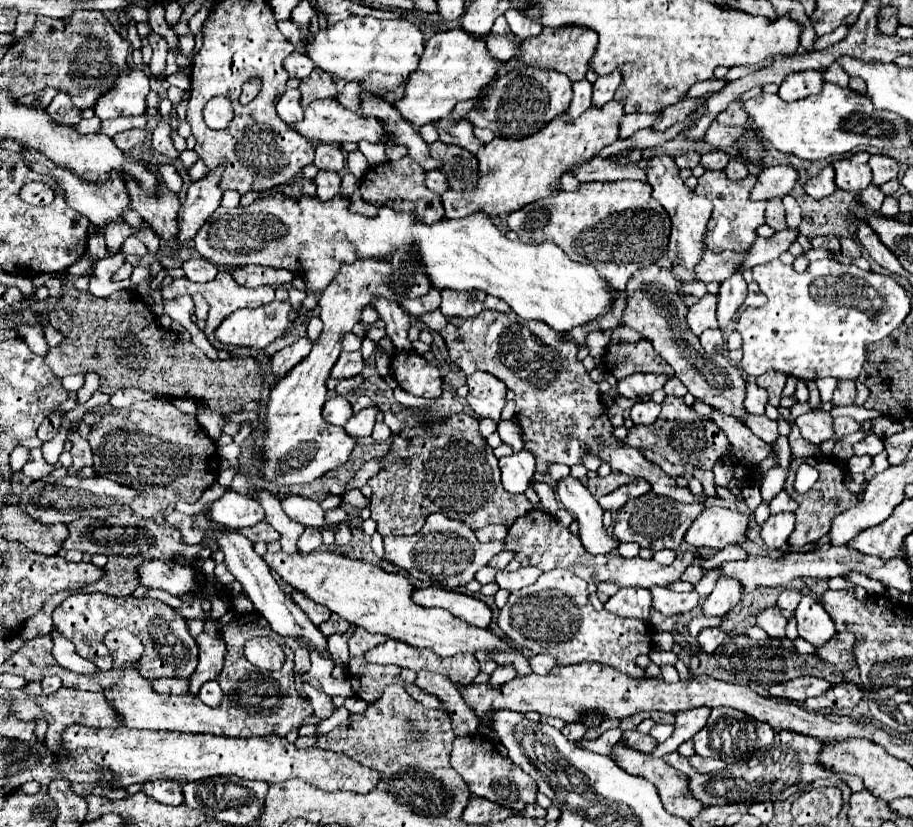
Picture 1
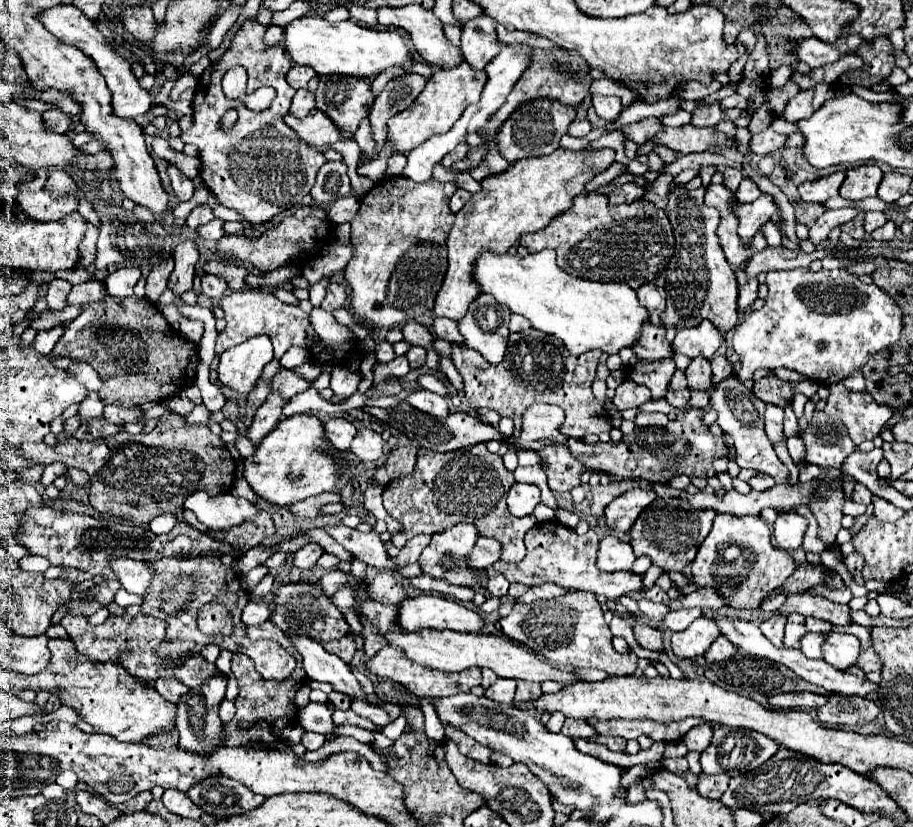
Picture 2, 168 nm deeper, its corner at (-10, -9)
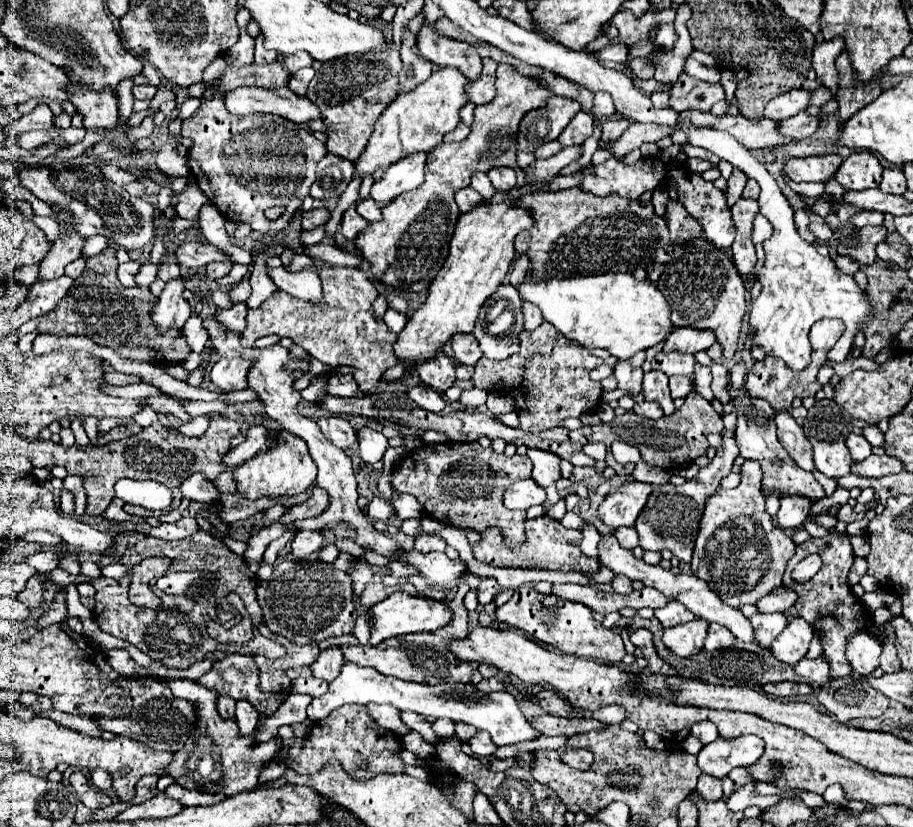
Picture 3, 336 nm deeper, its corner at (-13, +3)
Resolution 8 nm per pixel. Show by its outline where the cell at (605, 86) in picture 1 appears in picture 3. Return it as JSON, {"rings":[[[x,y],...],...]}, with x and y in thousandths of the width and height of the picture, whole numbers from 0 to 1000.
{"rings":[[[652,111],[652,128],[650,128],[652,138],[654,140],[667,140],[674,135],[674,128],[669,123],[669,116],[667,114],[660,114],[660,111]]]}

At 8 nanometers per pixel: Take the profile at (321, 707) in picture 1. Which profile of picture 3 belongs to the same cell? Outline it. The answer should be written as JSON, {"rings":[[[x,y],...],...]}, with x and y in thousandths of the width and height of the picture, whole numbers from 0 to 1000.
{"rings":[[[406,851],[402,854],[402,861],[417,880],[430,885],[433,890],[441,890],[448,885],[448,880],[437,868],[437,859],[428,851]]]}

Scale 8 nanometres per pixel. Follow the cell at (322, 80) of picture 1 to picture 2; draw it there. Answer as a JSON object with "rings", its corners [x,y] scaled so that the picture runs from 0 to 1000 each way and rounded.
{"rings":[[[350,92],[350,102],[346,109],[346,131],[359,138],[359,143],[368,150],[368,155],[375,162],[388,164],[392,157],[392,150],[405,140],[410,128],[410,114],[407,114],[407,94],[386,94],[386,92]]]}

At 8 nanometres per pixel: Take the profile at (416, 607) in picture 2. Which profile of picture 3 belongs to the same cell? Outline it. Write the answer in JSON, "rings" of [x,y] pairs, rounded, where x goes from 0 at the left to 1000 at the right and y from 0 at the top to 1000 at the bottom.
{"rings":[[[433,716],[419,728],[406,733],[406,779],[415,779],[424,771],[430,769],[441,769],[441,767],[452,767],[452,764],[476,764],[494,752],[494,735],[490,728],[474,726],[461,718],[446,718],[446,716]]]}

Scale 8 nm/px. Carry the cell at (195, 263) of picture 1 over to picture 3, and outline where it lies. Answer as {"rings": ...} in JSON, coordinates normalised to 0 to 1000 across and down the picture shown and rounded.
{"rings":[[[231,317],[231,319],[225,324],[225,334],[227,334],[229,339],[240,339],[240,336],[244,336],[244,334],[251,331],[253,322],[255,322],[253,317]]]}

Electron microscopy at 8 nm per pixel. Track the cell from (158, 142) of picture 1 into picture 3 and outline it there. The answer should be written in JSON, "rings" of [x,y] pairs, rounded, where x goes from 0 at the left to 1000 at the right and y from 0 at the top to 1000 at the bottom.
{"rings":[[[207,218],[203,230],[194,235],[194,259],[196,264],[205,264],[205,266],[216,266],[218,264],[218,254],[220,249],[227,244],[227,237],[218,230],[214,218]]]}

